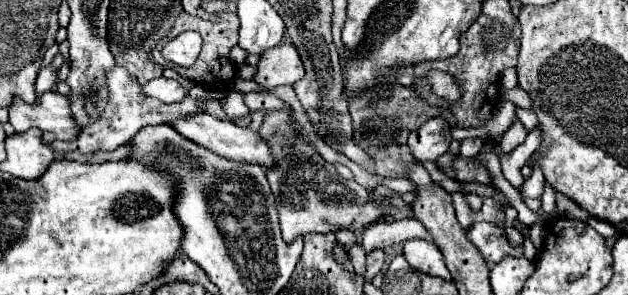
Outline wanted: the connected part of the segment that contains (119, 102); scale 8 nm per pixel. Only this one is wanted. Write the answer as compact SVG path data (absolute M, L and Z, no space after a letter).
M118 66L108 74L108 90L110 90L110 102L108 102L102 118L89 124L78 138L74 138L70 142L52 142L50 146L58 154L62 154L62 152L92 154L92 152L98 152L98 150L116 150L118 146L130 142L130 138L142 126L164 124L164 122L170 122L174 118L180 118L184 114L194 114L194 112L202 112L204 110L190 96L184 102L178 102L178 104L164 104L164 102L160 102L156 98L150 98L150 96L142 94L142 90L136 84L132 84L128 70L126 68L118 68Z

